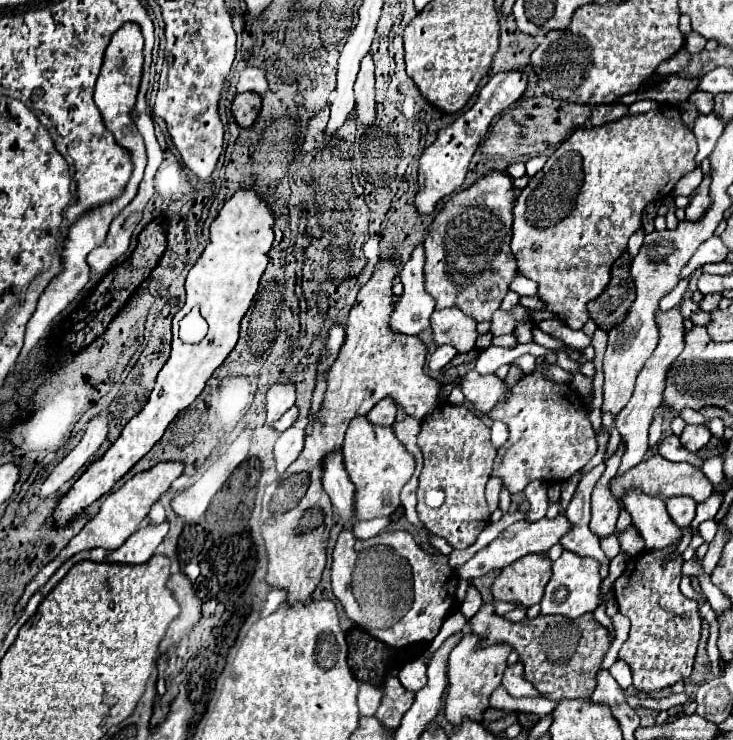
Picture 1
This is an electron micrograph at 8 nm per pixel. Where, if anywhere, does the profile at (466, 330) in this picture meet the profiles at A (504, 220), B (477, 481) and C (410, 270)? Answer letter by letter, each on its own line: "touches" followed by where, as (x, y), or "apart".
A: touches (459, 310)
B: apart
C: touches (431, 317)

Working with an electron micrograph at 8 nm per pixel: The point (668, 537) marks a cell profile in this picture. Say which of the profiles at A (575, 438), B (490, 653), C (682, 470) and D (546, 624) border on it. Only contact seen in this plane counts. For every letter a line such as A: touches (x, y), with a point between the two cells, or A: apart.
A: apart
B: apart
C: touches (641, 492)
D: apart

